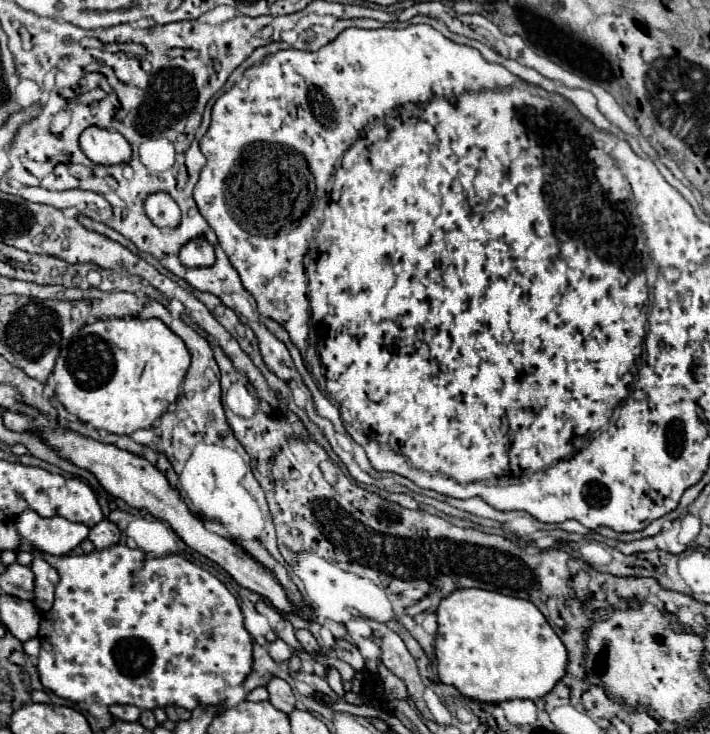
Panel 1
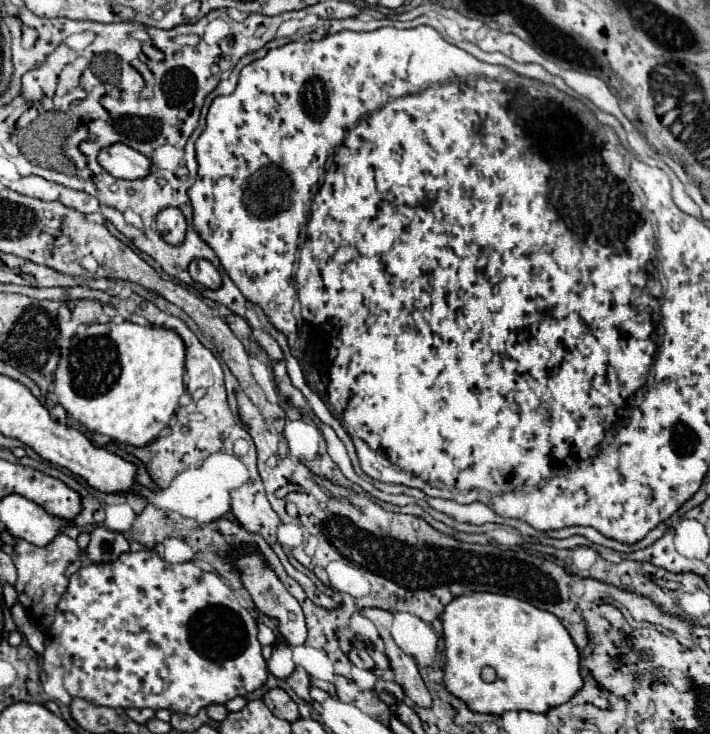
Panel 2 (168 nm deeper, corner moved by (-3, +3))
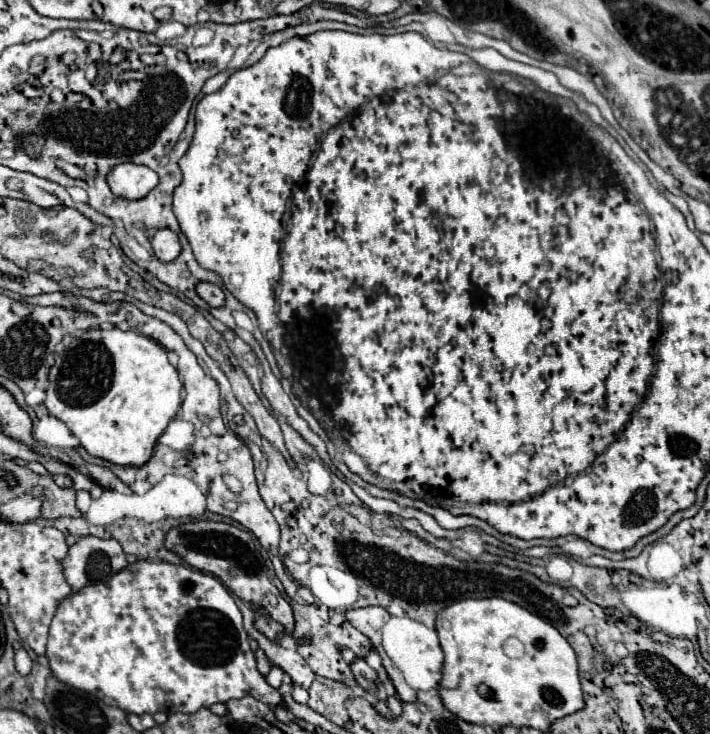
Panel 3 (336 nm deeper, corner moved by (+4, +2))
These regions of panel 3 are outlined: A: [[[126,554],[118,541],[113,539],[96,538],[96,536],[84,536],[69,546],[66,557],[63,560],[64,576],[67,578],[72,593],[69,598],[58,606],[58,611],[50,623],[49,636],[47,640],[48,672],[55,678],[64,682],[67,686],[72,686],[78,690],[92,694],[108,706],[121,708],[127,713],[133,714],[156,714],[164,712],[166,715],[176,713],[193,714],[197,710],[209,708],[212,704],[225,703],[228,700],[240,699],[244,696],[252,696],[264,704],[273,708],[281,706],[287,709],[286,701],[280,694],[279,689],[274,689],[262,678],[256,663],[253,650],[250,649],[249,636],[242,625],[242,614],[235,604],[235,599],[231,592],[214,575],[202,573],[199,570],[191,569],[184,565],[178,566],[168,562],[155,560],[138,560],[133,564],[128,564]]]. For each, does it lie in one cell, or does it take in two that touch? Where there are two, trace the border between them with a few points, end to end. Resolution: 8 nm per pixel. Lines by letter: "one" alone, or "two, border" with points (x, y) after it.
A: two, border (129, 565), (126, 565), (107, 581), (93, 582), (73, 593)

